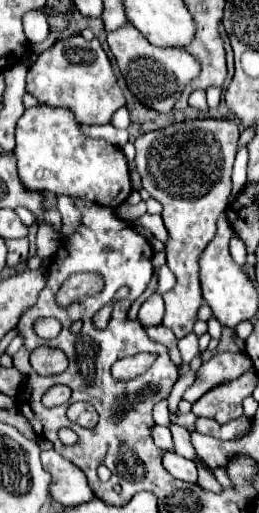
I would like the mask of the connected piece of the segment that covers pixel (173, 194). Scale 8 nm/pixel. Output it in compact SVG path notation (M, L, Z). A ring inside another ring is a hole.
M201 119L173 123L165 129L139 135L135 139L137 169L143 187L153 199L163 205L163 221L169 231L167 265L177 275L175 289L163 295L165 317L163 325L169 327L179 339L193 331L197 309L203 303L199 285L199 255L217 233L217 217L227 207L231 193L231 169L237 151L239 129L227 119Z

